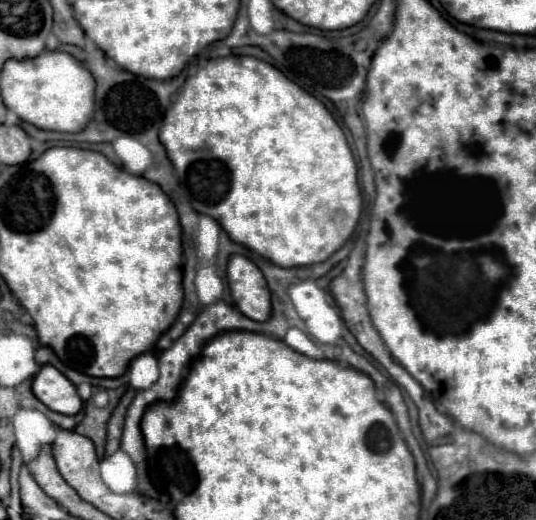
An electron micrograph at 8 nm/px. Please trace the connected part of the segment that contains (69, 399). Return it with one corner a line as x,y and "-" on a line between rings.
42,366
32,380
34,396
50,410
66,416
74,416
82,408
82,400
76,386
54,366

